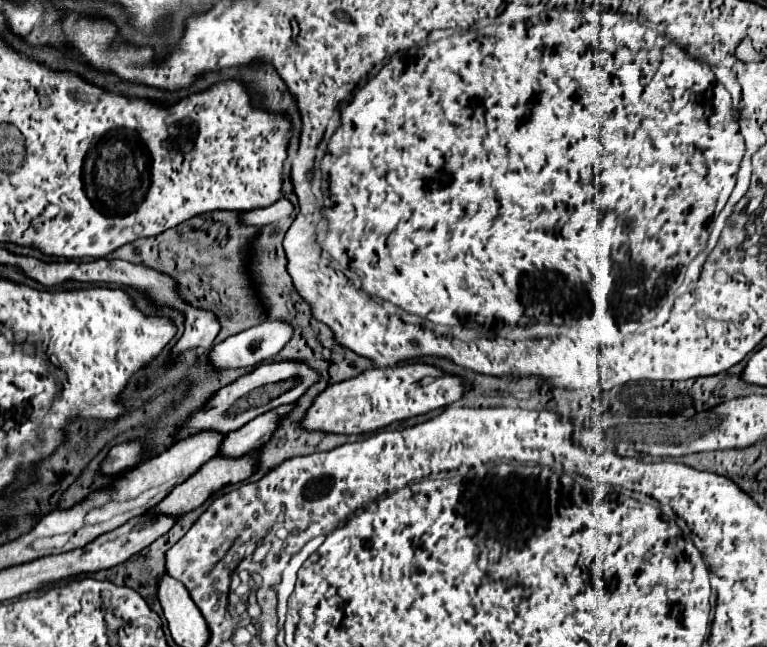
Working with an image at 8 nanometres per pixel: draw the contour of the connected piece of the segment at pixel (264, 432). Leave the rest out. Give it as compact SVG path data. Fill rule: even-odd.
M292 405L288 407L278 407L270 413L264 413L256 419L252 419L250 423L242 425L236 431L230 431L220 447L218 447L218 457L228 457L228 459L238 459L254 449L258 449L258 445L262 445L262 441L268 441L276 429L276 423L282 415L286 415L292 409Z

